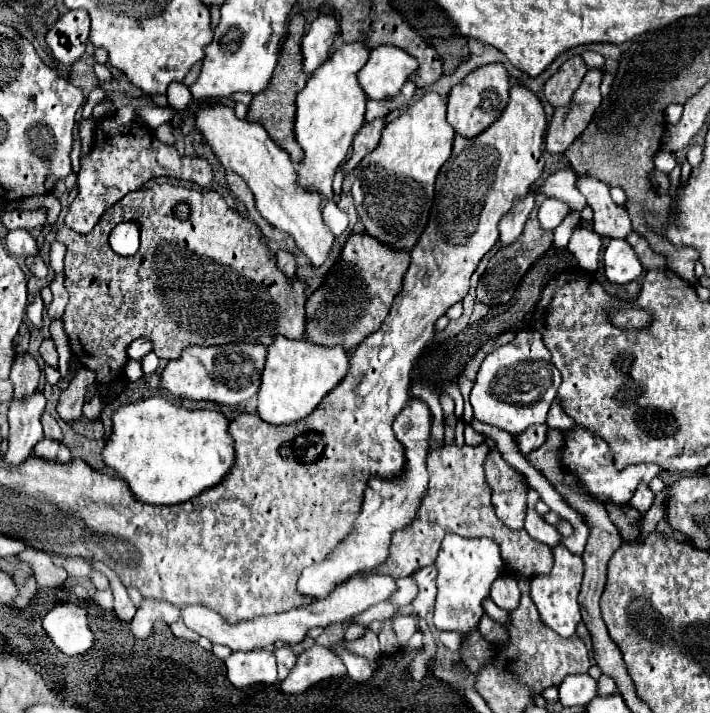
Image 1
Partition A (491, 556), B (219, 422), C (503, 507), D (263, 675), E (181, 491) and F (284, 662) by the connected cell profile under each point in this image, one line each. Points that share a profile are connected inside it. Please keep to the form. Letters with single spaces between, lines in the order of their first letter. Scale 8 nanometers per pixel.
A
B E
C
D
F

